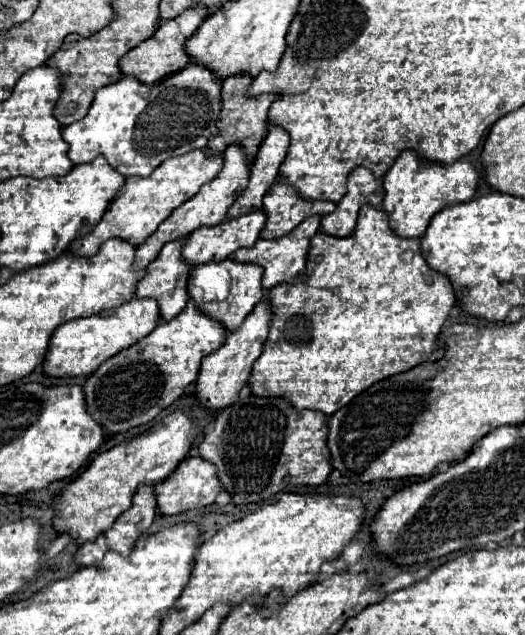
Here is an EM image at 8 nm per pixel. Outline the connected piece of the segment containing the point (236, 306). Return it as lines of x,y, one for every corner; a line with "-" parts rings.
232,259
222,261
226,269
230,269
232,277
232,289
226,301
222,303
202,303
200,289
188,283
188,293
190,299
196,301
198,311
204,315
220,321
226,331
234,331
242,325
244,317
252,313
252,309
264,299
264,287
262,287
262,267
252,265
252,263
236,263

